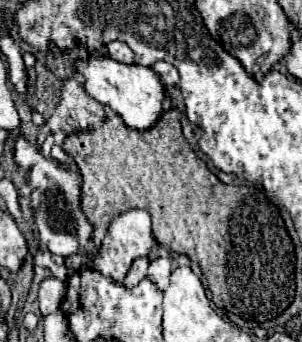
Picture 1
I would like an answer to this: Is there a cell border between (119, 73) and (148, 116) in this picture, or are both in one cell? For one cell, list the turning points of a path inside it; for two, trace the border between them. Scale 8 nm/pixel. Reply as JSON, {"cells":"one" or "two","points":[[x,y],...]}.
{"cells":"one","points":[[136,94]]}

